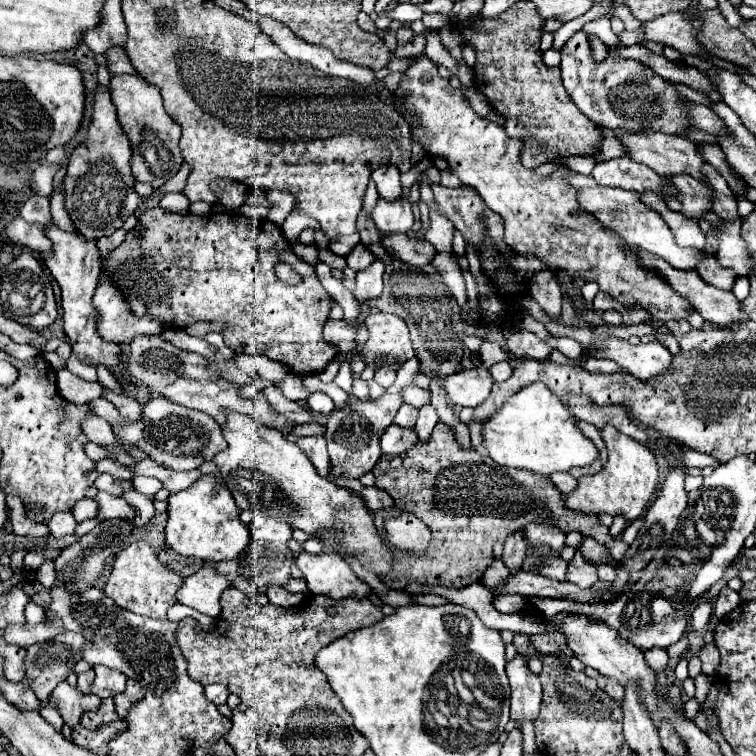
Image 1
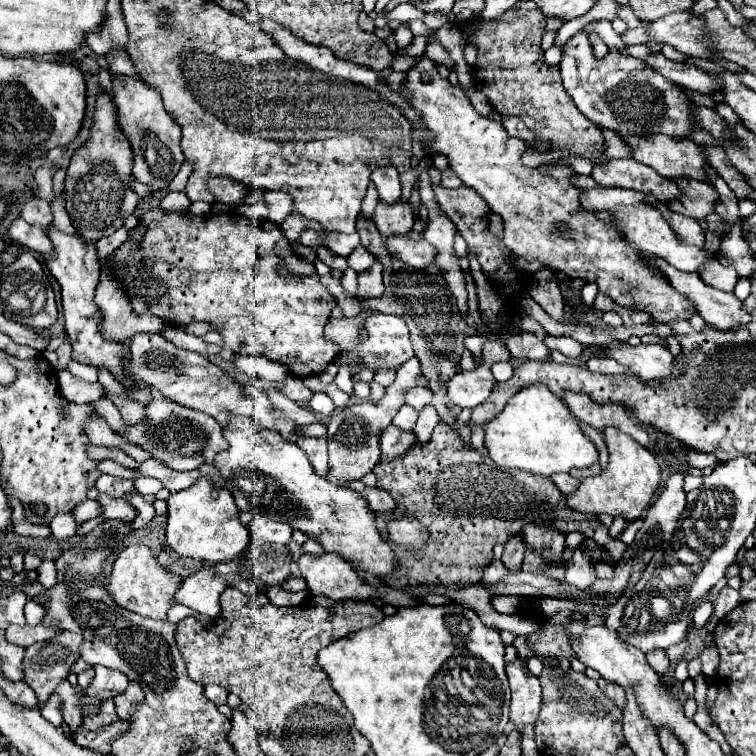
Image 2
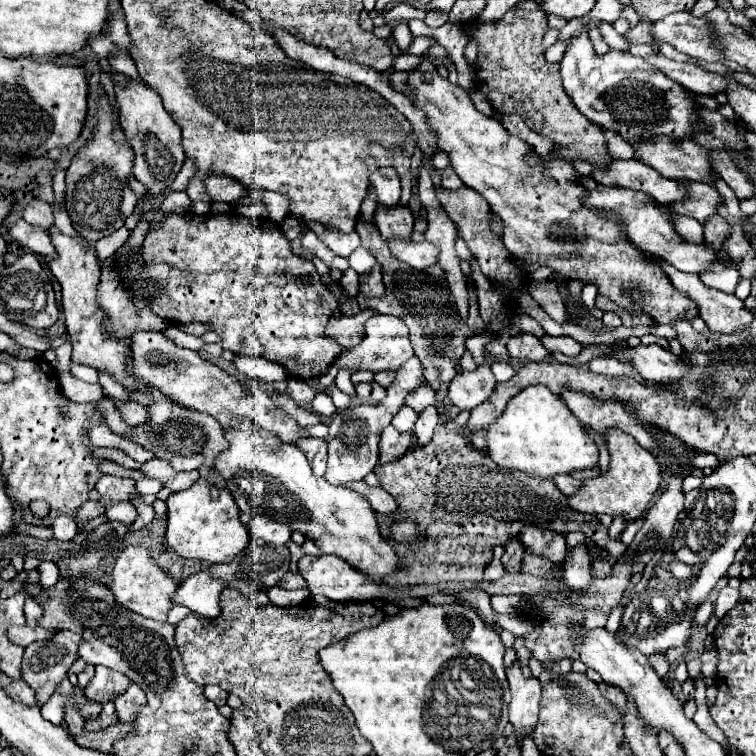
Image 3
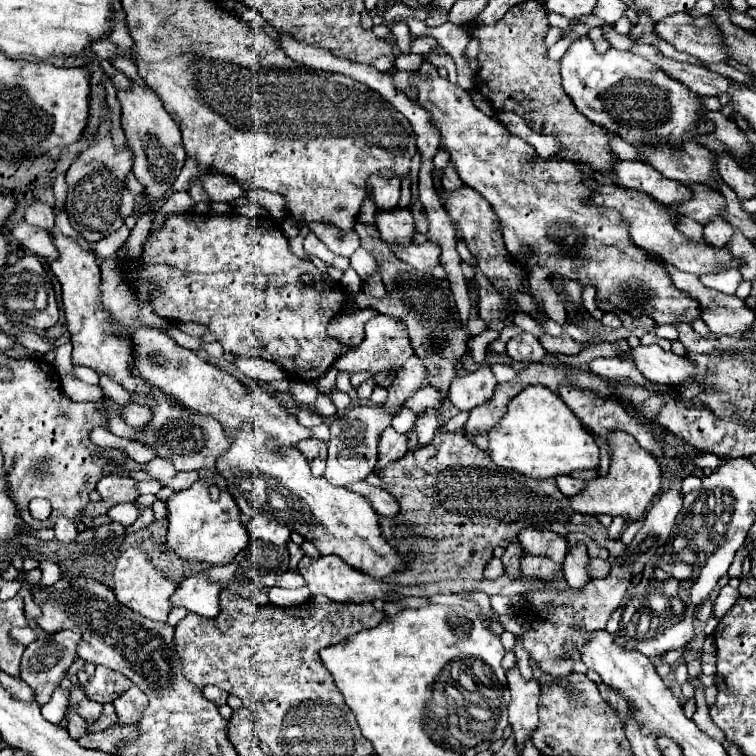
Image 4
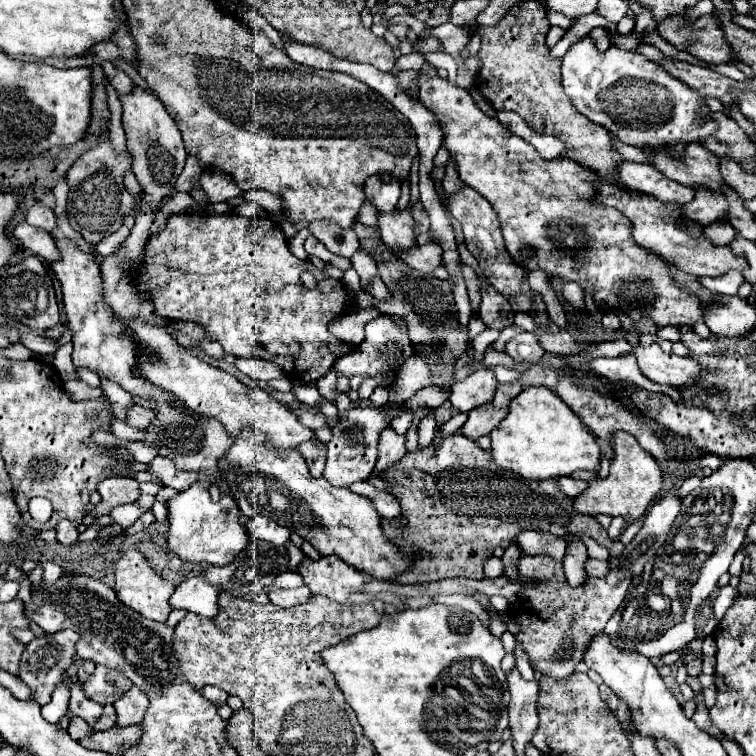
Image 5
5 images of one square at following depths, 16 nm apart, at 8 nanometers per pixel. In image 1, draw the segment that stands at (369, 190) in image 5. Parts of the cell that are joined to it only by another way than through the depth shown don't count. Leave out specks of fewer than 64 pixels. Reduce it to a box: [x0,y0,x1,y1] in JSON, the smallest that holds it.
[372,166,402,202]

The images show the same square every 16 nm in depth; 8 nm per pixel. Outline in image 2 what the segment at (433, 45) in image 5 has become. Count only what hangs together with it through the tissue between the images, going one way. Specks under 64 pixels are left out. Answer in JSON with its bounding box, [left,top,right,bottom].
[398,36,430,56]

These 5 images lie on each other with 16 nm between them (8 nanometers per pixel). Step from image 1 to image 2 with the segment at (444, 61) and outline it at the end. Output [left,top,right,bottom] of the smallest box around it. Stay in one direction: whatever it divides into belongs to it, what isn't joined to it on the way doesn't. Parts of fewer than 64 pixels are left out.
[426,36,452,66]

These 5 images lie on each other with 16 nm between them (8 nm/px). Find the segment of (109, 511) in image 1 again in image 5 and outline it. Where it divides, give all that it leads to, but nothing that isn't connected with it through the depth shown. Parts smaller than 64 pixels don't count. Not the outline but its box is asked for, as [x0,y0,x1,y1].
[112,496,154,528]

